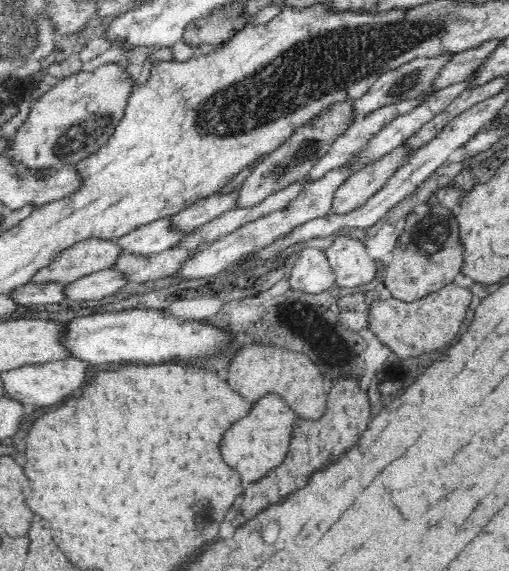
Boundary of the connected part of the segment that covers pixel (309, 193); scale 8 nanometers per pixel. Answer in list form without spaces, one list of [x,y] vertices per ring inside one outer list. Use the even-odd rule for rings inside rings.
[[[348,159],[343,165],[330,169],[319,179],[307,184],[303,191],[293,201],[289,201],[285,207],[269,212],[265,217],[243,224],[235,231],[229,232],[229,235],[224,235],[217,241],[201,248],[200,251],[191,252],[189,259],[181,265],[181,269],[175,271],[170,278],[187,278],[190,281],[213,279],[222,269],[229,270],[230,266],[243,255],[249,254],[253,250],[262,249],[298,225],[303,225],[303,223],[317,219],[317,217],[326,216],[331,210],[333,195],[335,195],[337,187],[341,183],[345,183],[351,175],[351,165],[353,165],[353,159]]]

